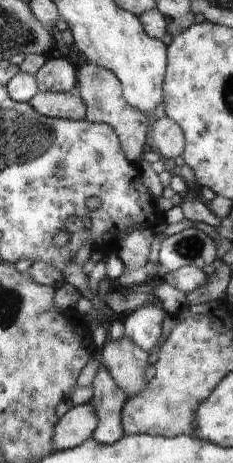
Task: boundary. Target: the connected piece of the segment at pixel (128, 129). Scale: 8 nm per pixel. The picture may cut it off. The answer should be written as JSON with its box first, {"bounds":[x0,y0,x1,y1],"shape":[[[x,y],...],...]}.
{"bounds":[75,62,152,164],"shape":[[[88,62],[80,70],[78,69],[75,92],[86,105],[85,119],[91,123],[106,123],[111,126],[118,135],[126,158],[132,163],[139,164],[146,138],[148,138],[152,118],[148,118],[145,112],[133,109],[133,106],[128,104],[117,76],[107,68]]]}

